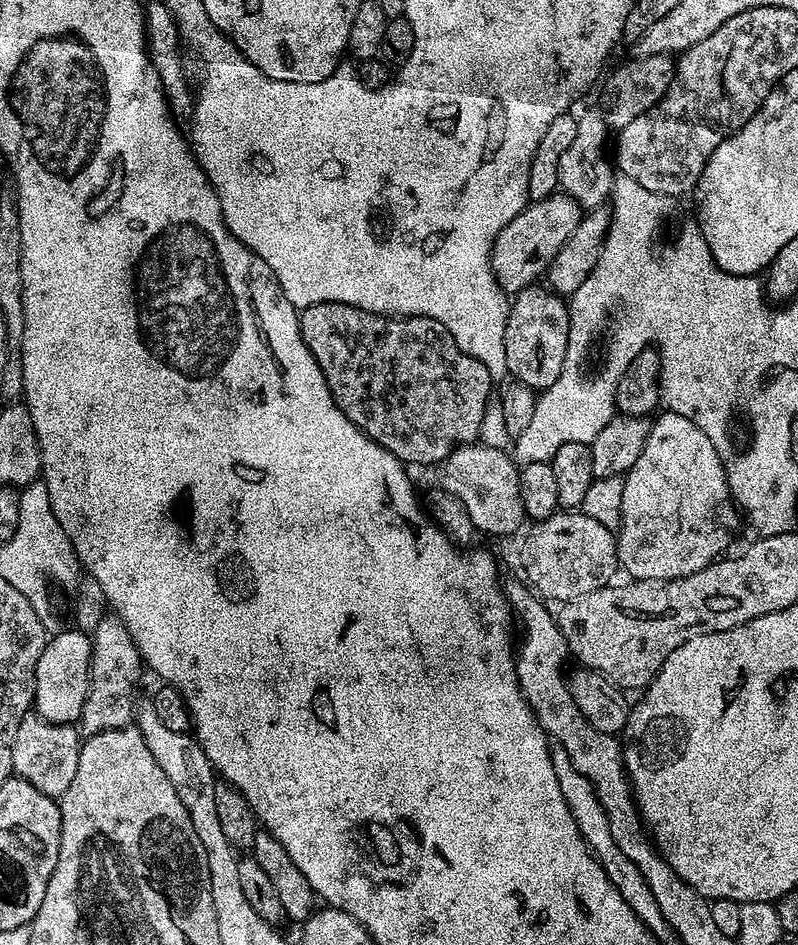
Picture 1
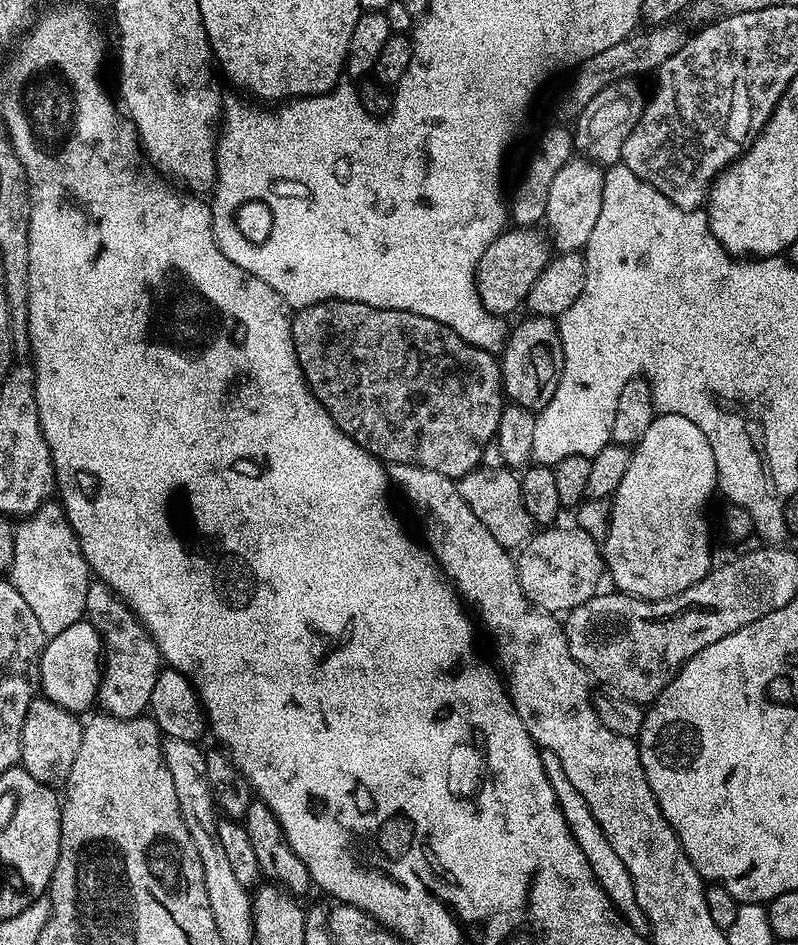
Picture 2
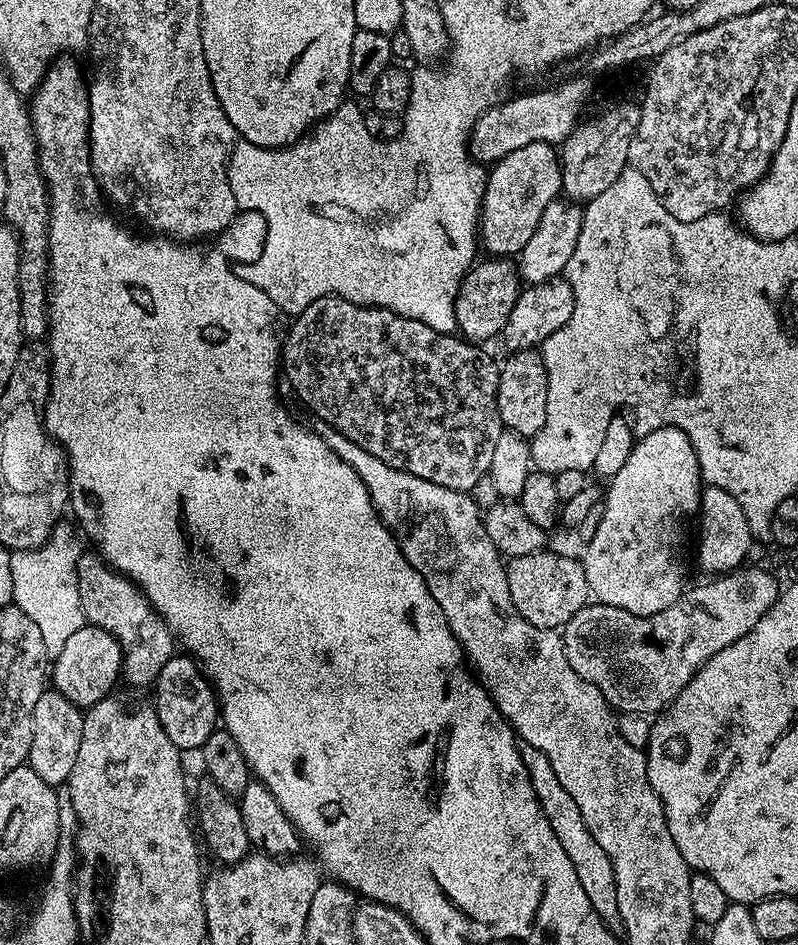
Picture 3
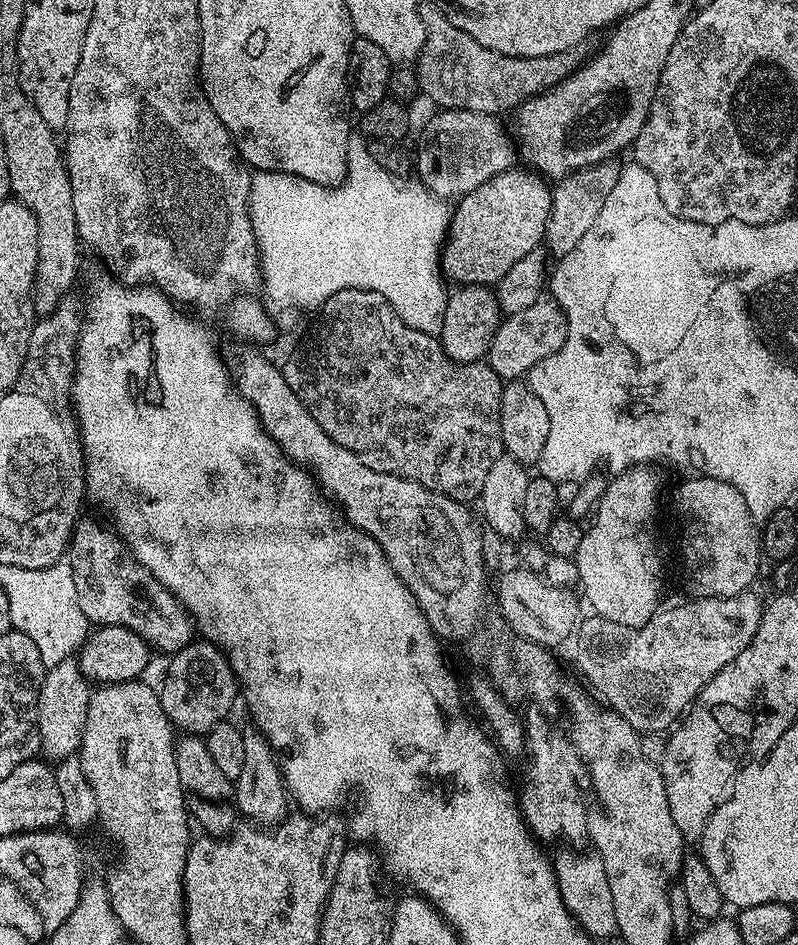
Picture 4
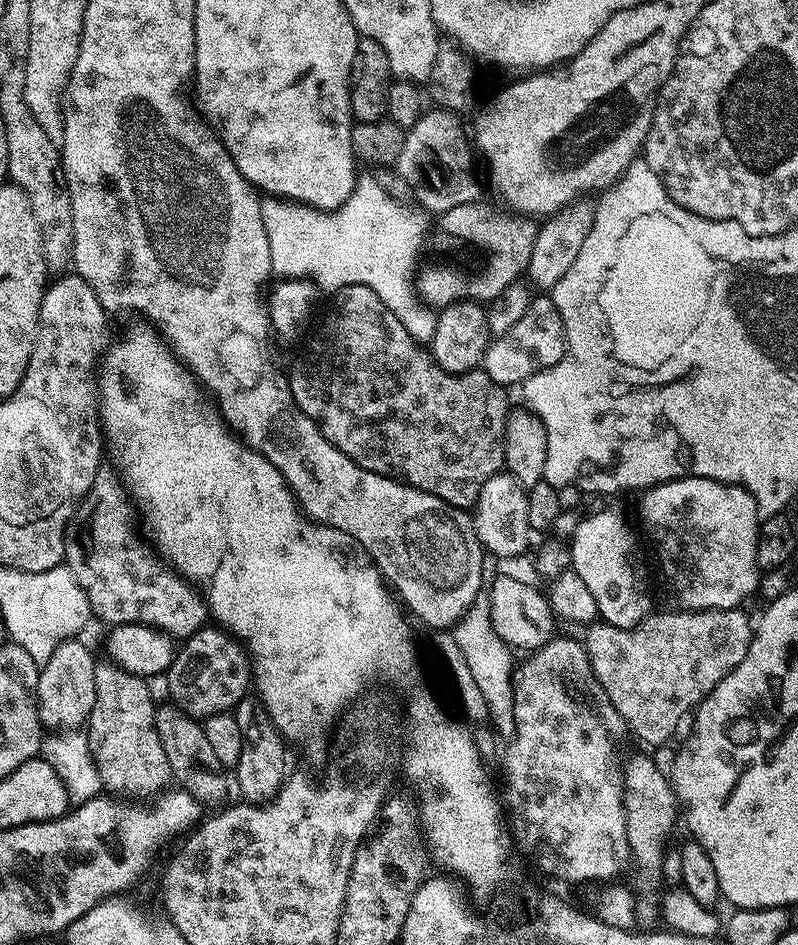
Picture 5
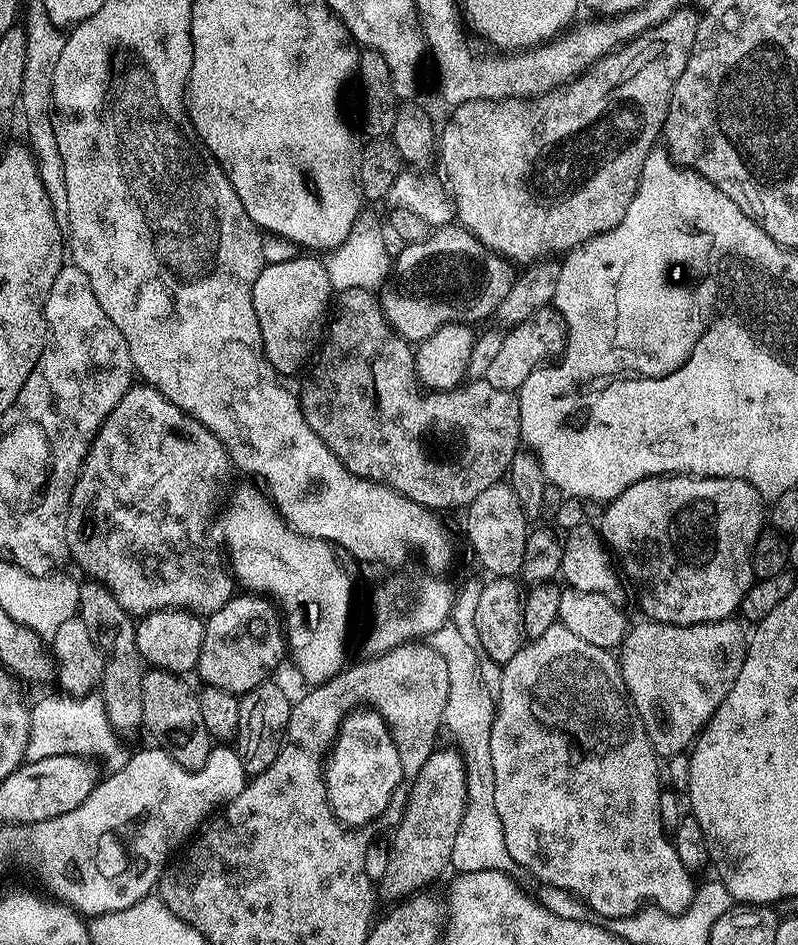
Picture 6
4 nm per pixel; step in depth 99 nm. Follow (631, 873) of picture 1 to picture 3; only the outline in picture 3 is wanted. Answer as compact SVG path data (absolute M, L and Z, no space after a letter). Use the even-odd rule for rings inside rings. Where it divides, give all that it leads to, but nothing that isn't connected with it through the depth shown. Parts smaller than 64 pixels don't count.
M524 744L520 748L520 753L524 759L524 765L532 775L532 785L536 790L536 797L540 799L540 804L548 815L552 829L558 834L562 848L570 854L570 860L574 862L574 870L578 874L578 882L582 882L582 890L586 890L586 896L590 898L596 913L604 919L605 924L615 925L620 920L620 914L619 906L616 905L615 870L611 858L595 841L594 834L587 829L582 811L578 808L578 802L574 802L569 791L562 786L546 754L529 744Z

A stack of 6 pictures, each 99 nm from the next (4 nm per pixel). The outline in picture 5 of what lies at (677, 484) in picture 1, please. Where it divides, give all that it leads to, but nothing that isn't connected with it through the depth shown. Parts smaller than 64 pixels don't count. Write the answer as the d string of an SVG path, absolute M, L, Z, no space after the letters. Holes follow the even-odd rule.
M616 512L585 515L570 541L571 571L576 572L578 578L586 582L586 590L594 594L599 619L615 628L634 628L650 612L644 584L632 565L632 547L635 544L636 540L632 537L627 522Z

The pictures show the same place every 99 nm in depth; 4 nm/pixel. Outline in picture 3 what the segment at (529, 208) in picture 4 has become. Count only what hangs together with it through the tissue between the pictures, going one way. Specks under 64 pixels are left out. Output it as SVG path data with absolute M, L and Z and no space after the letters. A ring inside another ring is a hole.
M530 142L530 146L521 146L518 150L510 150L506 158L496 161L491 165L484 181L484 203L480 214L479 239L489 257L512 258L524 249L526 242L534 235L534 230L542 222L542 214L552 200L557 199L564 187L564 173L562 161L557 149L546 142Z

